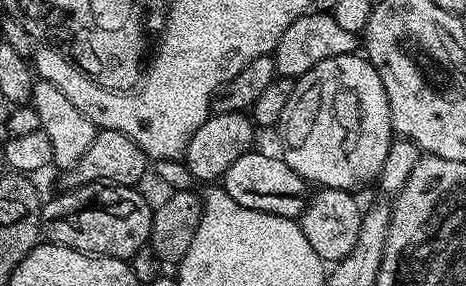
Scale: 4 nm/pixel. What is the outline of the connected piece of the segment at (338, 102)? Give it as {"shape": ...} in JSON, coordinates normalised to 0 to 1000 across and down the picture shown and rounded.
{"shape":[[[770,185],[706,199],[672,227],[663,255],[631,280],[594,458],[607,469],[607,486],[616,497],[603,524],[603,552],[620,577],[620,591],[657,626],[661,643],[687,640],[682,650],[693,661],[751,671],[785,640],[803,643],[843,497],[839,385],[813,245],[798,227],[794,206]]]}

